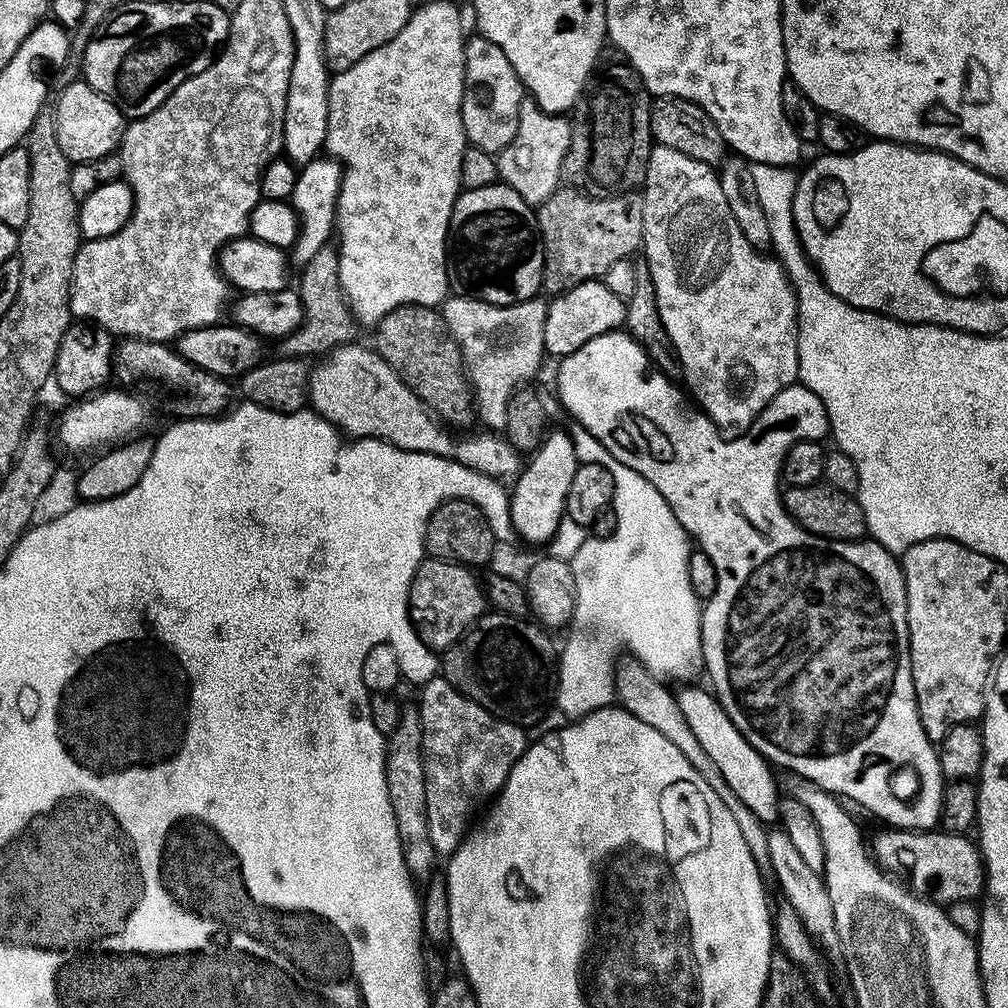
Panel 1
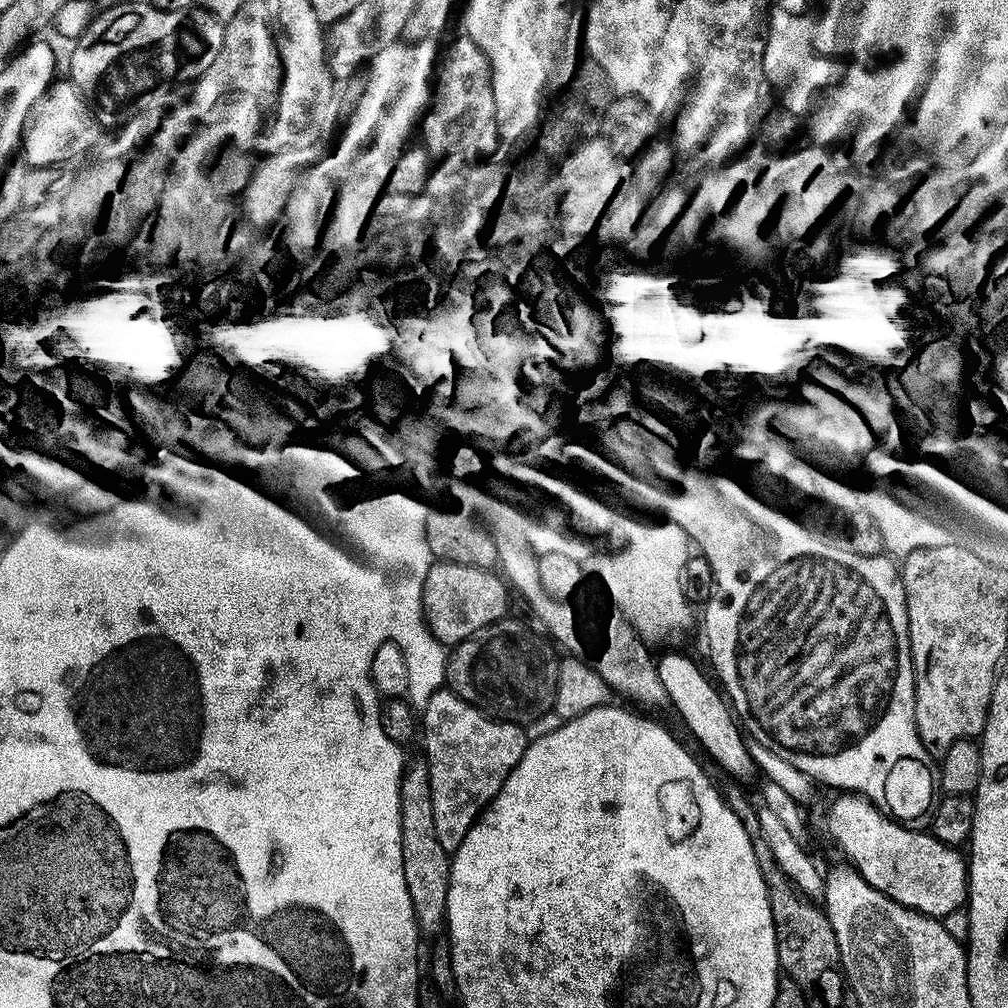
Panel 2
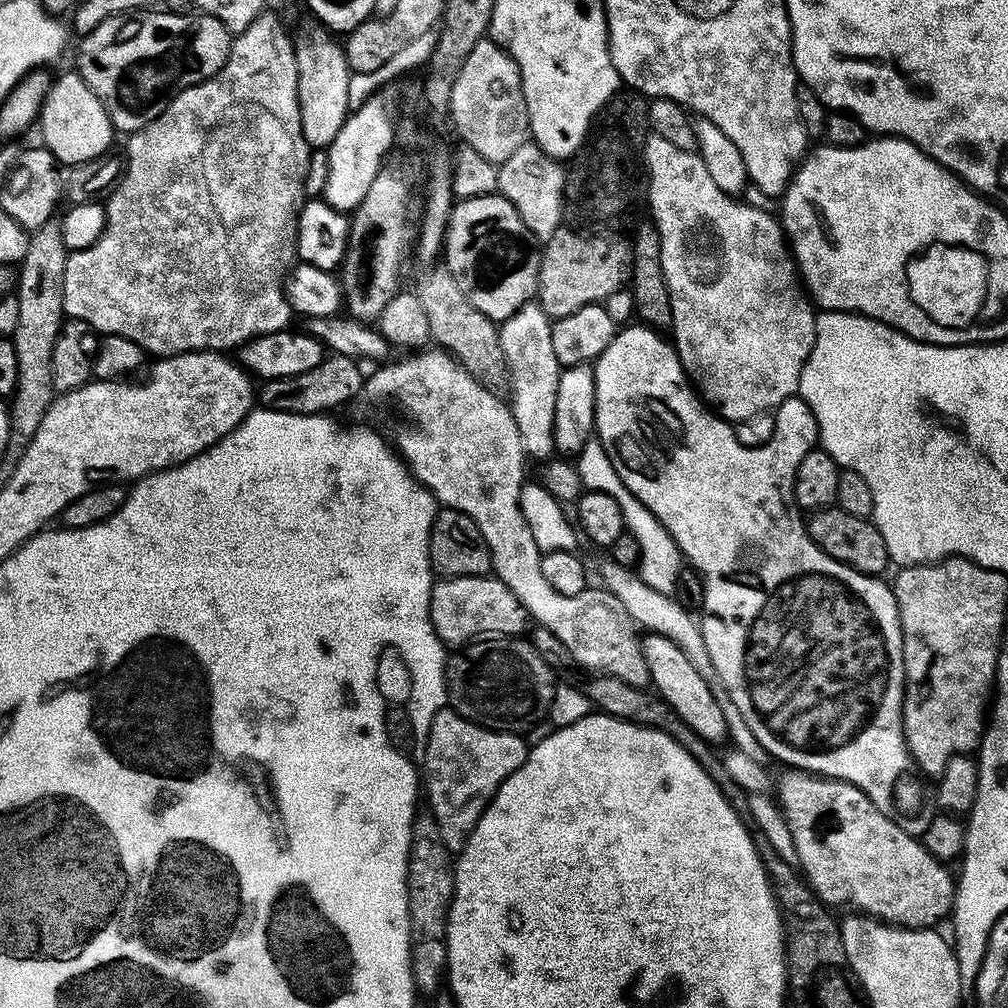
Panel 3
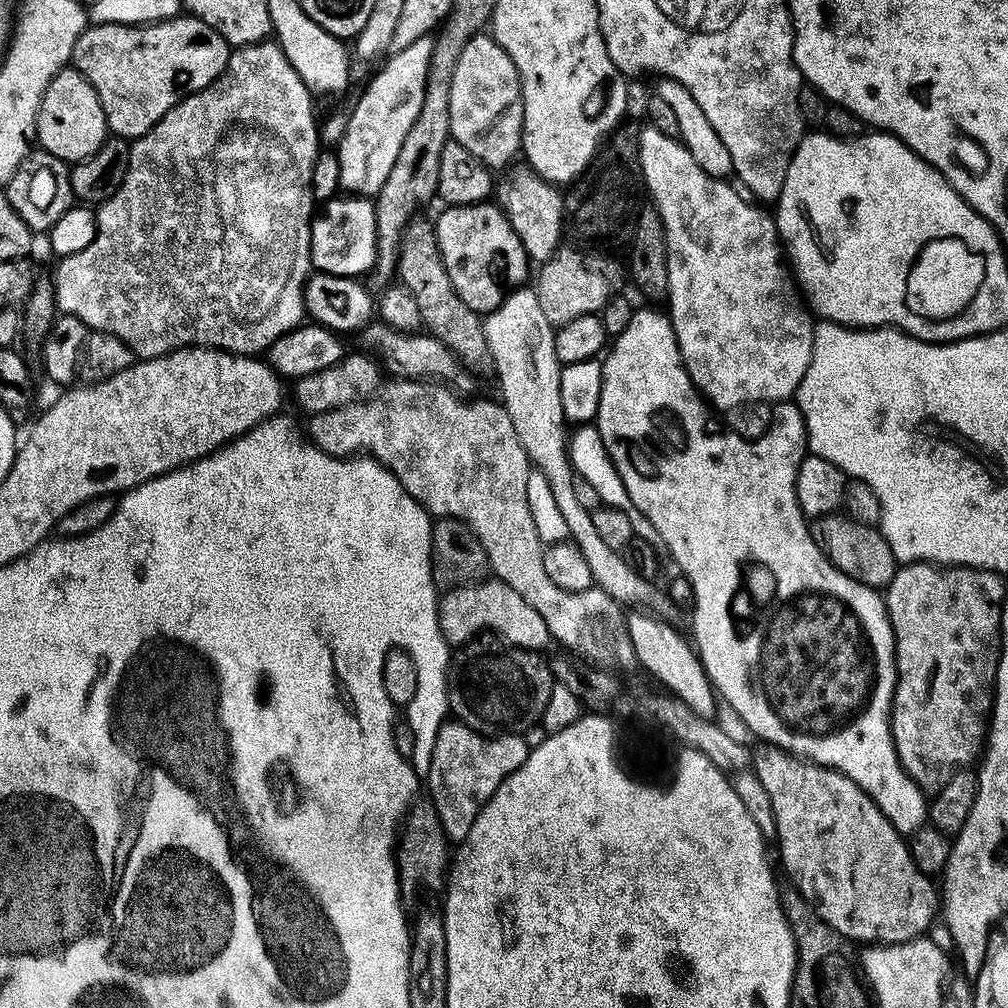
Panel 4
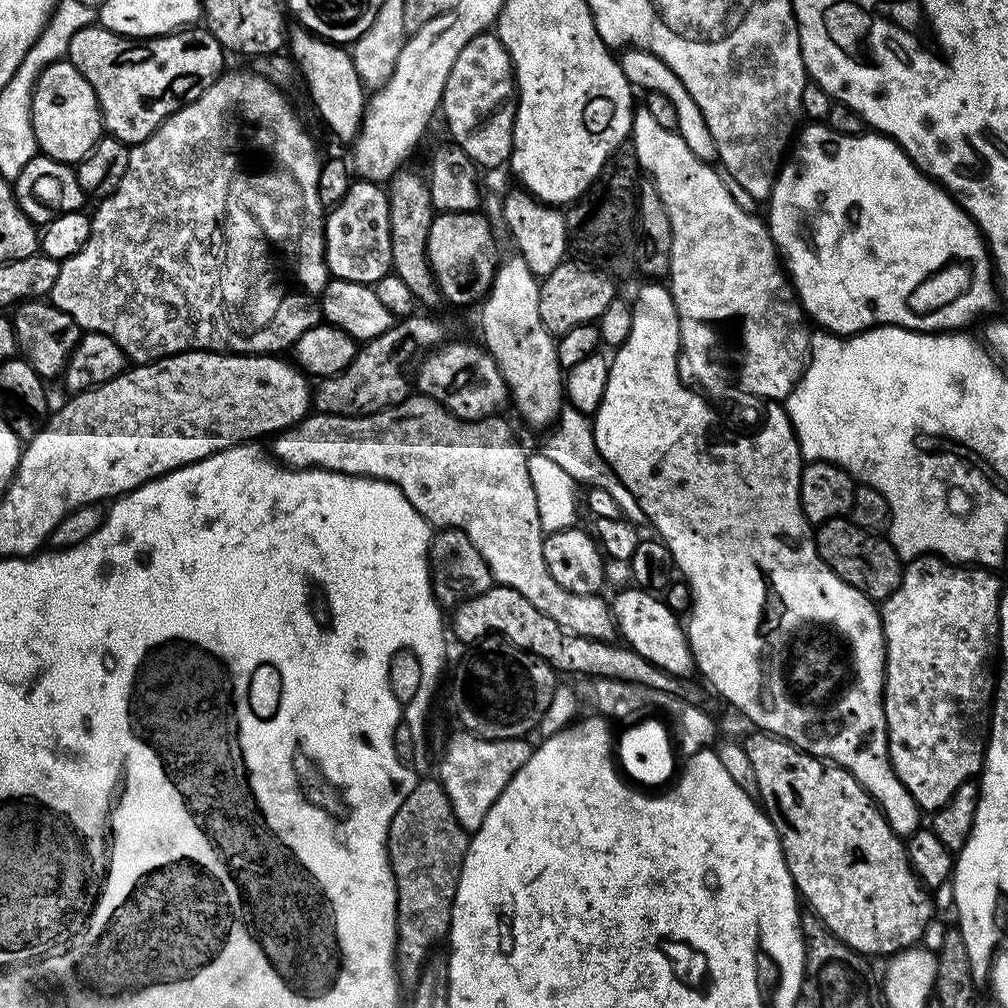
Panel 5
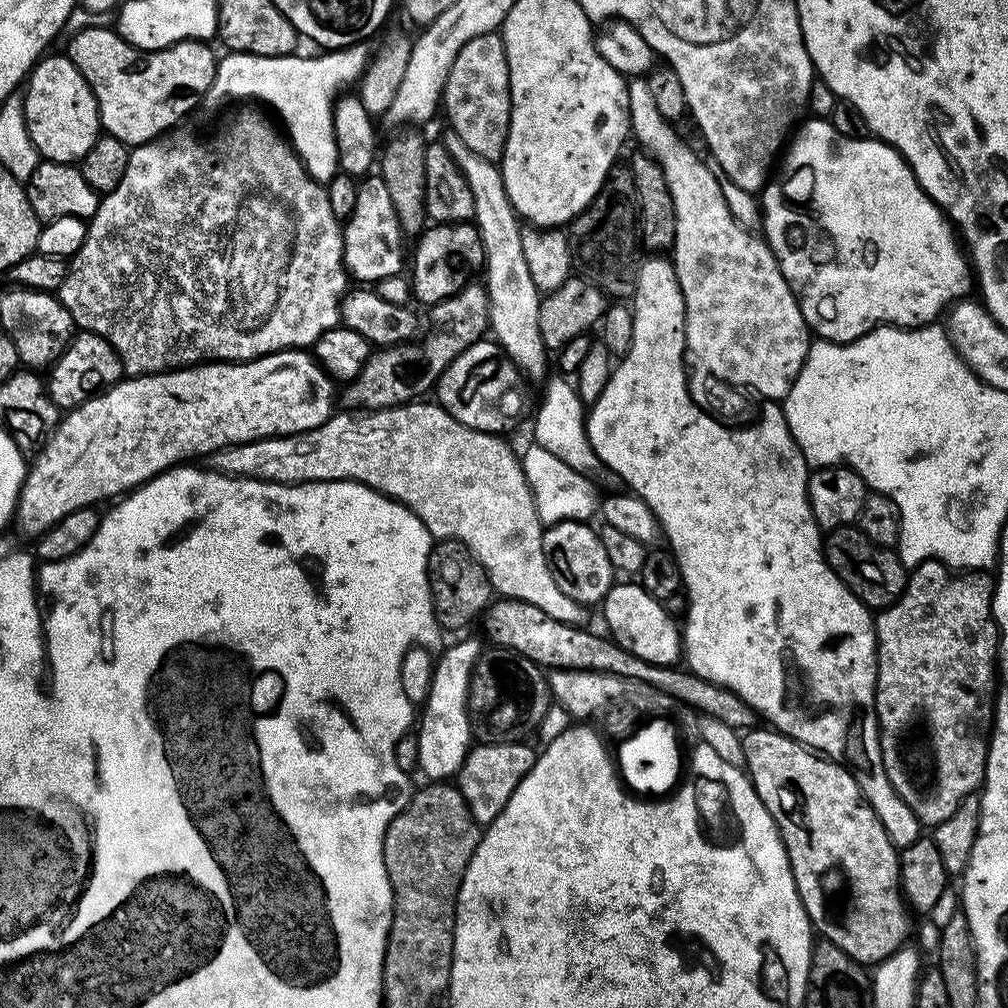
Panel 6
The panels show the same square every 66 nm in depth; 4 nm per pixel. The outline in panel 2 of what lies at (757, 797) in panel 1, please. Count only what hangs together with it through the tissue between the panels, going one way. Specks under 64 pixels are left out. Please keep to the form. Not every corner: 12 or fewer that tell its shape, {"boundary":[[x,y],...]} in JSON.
{"boundary":[[659,657],[671,710],[732,776],[754,772],[721,689],[690,657]]}

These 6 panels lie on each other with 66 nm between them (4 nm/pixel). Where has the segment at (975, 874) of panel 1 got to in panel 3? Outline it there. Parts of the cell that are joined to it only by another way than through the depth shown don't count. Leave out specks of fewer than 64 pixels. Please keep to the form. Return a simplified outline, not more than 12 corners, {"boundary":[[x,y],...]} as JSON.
{"boundary":[[793,767],[778,805],[825,904],[932,928],[953,869],[862,789]]}

